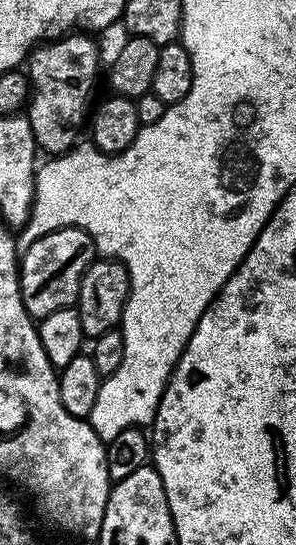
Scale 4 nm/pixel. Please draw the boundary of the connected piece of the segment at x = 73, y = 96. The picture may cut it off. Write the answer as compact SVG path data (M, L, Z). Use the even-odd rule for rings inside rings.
M86 32L63 34L34 47L24 63L24 73L30 79L28 117L34 143L43 155L66 154L79 145L78 133L85 122L87 125L90 97L98 78L98 46L90 38Z

